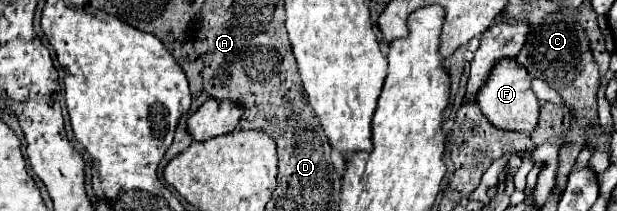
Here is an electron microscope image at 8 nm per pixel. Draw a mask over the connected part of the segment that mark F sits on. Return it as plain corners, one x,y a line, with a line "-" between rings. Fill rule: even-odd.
512,57
500,59
492,69
490,75
486,79
486,83
482,85
482,89
476,95
476,103
482,107
482,113
490,119
490,123
498,129
506,129
506,131
522,131
522,133
530,133
532,127
536,127
538,123
538,99
530,89
530,75
528,71
524,71
524,67
520,67

